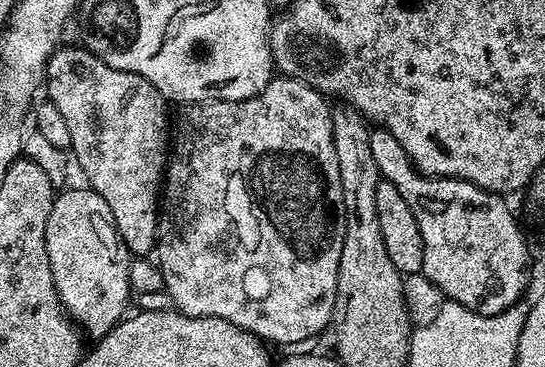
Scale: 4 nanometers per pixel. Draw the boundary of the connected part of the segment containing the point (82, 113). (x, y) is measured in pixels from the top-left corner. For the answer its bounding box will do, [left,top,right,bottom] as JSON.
[46,47,170,255]

